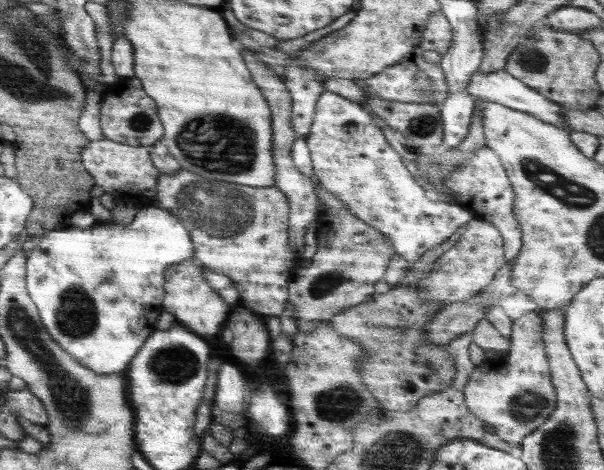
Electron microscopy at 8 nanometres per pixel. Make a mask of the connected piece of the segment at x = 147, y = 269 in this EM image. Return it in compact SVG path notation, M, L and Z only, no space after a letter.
M155 206L141 208L135 219L128 226L121 225L118 222L97 222L87 230L81 228L67 227L66 229L56 229L52 233L48 233L39 238L34 246L31 254L28 255L27 261L27 289L32 297L32 301L36 304L37 310L40 312L40 318L44 322L44 326L48 328L48 334L52 336L52 340L63 350L81 362L81 366L87 366L89 370L96 371L97 374L111 374L124 372L131 359L139 352L145 340L155 331L157 318L164 311L161 306L163 302L164 288L164 272L178 263L187 261L188 258L195 256L195 247L192 244L189 232L185 226L173 214L167 210L162 210Z

